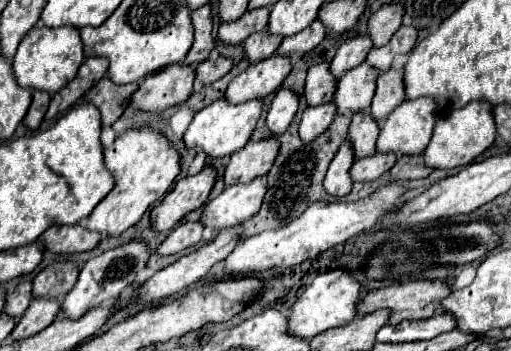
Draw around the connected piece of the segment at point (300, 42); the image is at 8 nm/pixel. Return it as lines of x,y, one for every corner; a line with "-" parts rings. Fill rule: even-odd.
315,20
311,26
307,26
305,30
301,30
299,34
293,34
293,36
287,36
277,54
285,54
285,56
291,56
291,54
299,54
299,52
309,52
313,50
327,34
327,28
323,26
321,20

